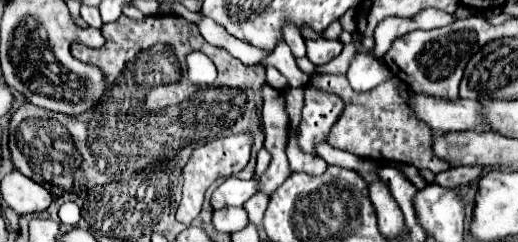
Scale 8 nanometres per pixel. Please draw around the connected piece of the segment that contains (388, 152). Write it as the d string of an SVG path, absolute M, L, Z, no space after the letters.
M319 74L313 76L309 86L313 88L323 88L323 92L335 92L335 96L341 96L345 100L345 108L337 122L333 124L327 142L333 148L347 150L355 156L361 158L371 158L371 160L395 160L399 164L413 164L417 168L429 168L433 174L449 170L445 162L433 156L431 152L431 130L427 124L417 122L413 114L407 108L407 102L403 100L399 92L399 78L389 76L385 82L373 88L367 94L355 94L347 82L345 76L331 76L331 74Z

